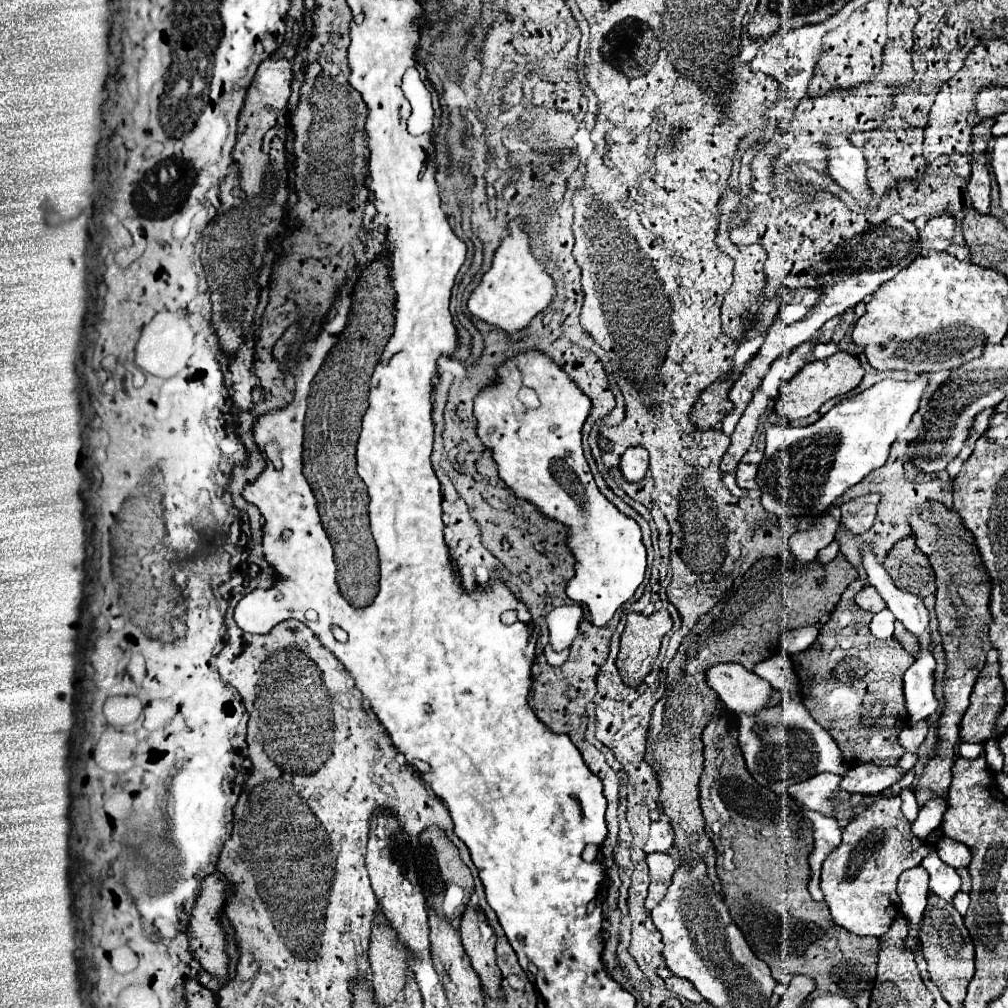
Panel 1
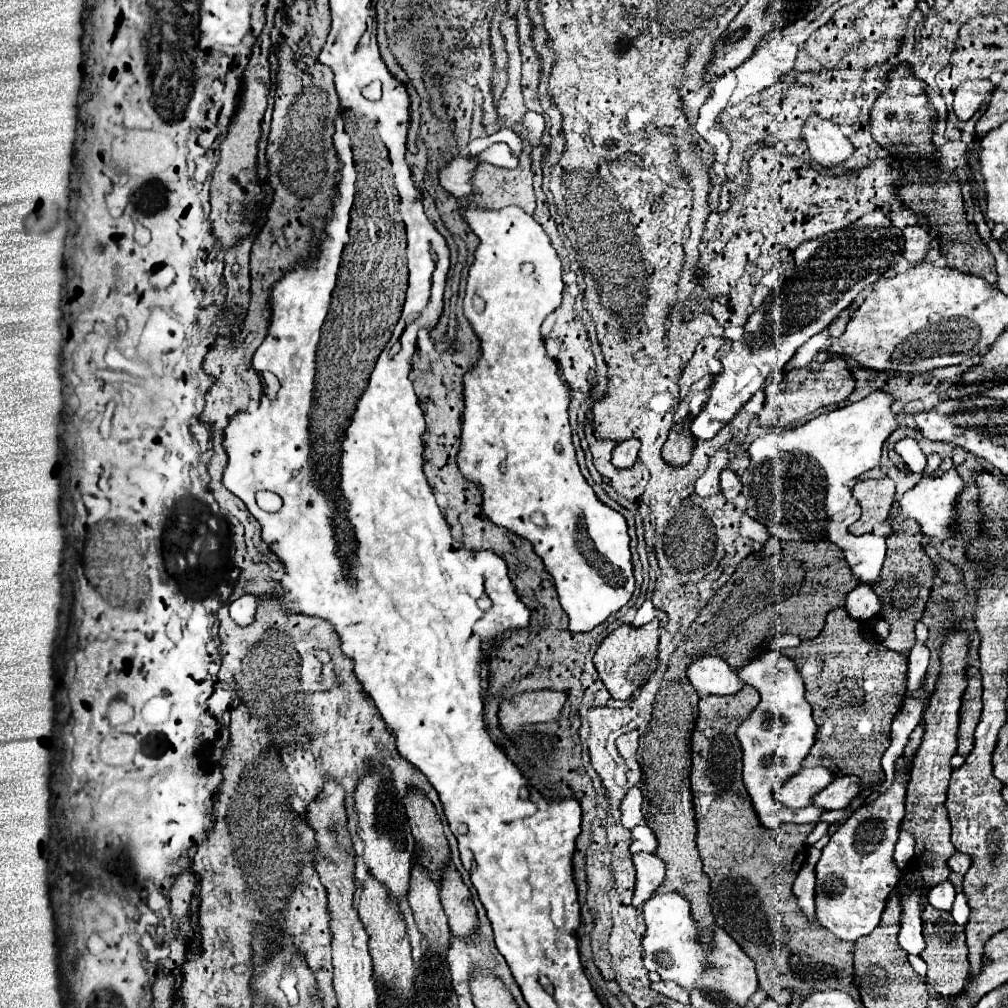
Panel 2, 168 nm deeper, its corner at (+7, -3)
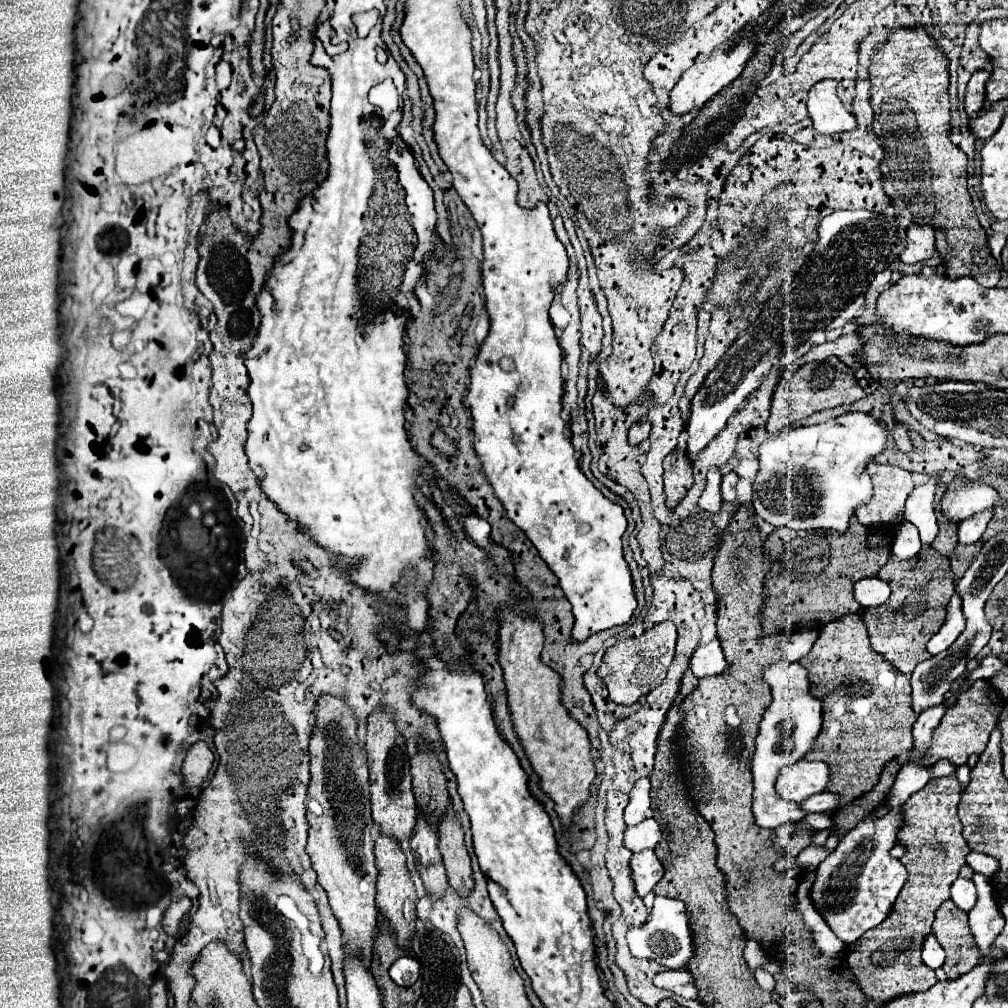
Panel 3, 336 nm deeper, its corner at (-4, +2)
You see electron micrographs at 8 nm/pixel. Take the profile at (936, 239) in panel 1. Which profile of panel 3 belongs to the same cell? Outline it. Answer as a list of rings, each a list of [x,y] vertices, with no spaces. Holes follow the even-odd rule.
[[[909,225],[907,229],[907,247],[899,255],[903,263],[919,263],[927,261],[935,255],[935,239],[933,229],[927,225]]]

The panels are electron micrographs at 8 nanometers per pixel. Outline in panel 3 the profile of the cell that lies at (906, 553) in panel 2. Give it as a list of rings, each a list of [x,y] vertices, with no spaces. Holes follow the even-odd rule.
[[[933,549],[921,551],[913,559],[901,561],[895,555],[883,565],[877,573],[891,587],[891,597],[881,607],[873,607],[871,611],[863,611],[863,621],[867,625],[871,649],[883,655],[893,667],[901,673],[913,673],[915,665],[929,659],[927,643],[941,629],[945,621],[945,607],[955,593],[953,573],[949,559],[939,555]]]

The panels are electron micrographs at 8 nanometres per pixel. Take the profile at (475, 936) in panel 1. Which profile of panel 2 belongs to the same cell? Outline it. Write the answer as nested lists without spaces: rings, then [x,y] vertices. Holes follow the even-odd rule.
[[[448,866],[444,870],[440,898],[442,898],[442,908],[448,916],[452,934],[458,938],[472,936],[478,928],[476,906],[472,904],[472,894],[470,894],[468,886],[462,882],[462,878],[454,866]]]

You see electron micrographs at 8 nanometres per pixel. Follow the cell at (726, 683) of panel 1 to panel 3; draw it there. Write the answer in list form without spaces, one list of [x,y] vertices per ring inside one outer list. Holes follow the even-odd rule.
[[[713,639],[711,643],[701,643],[695,649],[695,653],[691,657],[691,671],[695,677],[721,675],[725,669],[727,669],[727,661],[723,657],[719,639]]]

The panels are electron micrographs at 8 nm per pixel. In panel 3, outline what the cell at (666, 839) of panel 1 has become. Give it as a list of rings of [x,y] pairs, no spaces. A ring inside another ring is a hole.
[[[645,819],[633,827],[625,829],[625,847],[631,853],[639,853],[643,849],[655,849],[661,841],[661,829],[655,819]]]

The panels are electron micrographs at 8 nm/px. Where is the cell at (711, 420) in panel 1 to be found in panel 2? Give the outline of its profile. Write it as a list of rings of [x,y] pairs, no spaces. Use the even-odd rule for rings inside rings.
[[[684,418],[680,422],[676,422],[670,430],[670,436],[662,448],[662,456],[668,464],[672,466],[682,466],[690,460],[690,454],[692,454],[692,448],[696,444],[696,440],[692,438],[692,432],[690,432],[690,426],[692,426],[692,418]]]

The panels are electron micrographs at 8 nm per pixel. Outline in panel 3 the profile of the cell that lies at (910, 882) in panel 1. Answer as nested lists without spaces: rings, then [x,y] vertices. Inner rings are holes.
[[[927,935],[925,943],[923,943],[923,963],[929,969],[939,969],[945,963],[945,951],[933,935]]]

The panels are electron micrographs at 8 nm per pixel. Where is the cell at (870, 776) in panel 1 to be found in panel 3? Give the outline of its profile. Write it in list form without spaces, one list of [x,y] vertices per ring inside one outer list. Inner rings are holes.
[[[823,791],[823,793],[817,793],[813,797],[807,797],[803,803],[799,803],[799,807],[807,813],[823,813],[823,811],[837,807],[837,795]]]

